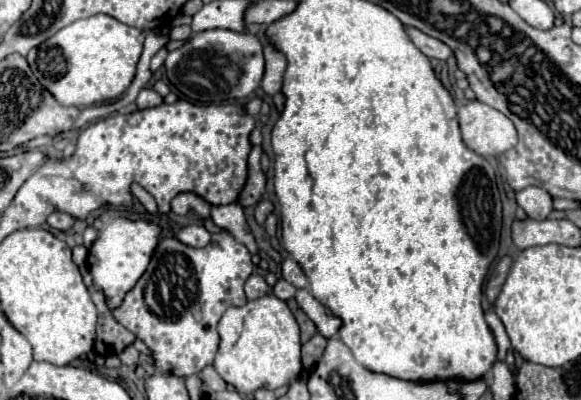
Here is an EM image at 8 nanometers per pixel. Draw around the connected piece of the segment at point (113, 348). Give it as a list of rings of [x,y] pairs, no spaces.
[[[93,291],[91,299],[99,311],[97,337],[95,337],[93,351],[99,355],[119,355],[127,345],[135,341],[135,335],[113,319],[109,307],[105,305],[105,297],[101,291]]]

